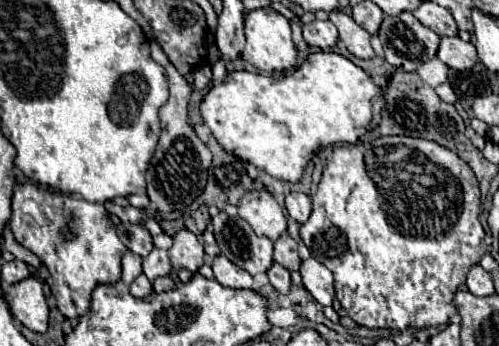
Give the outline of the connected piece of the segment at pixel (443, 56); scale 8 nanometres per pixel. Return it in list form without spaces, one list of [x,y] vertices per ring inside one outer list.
[[[458,36],[442,38],[440,48],[438,48],[438,58],[456,72],[472,70],[472,66],[478,62],[478,54],[476,54],[474,44],[464,42]]]

